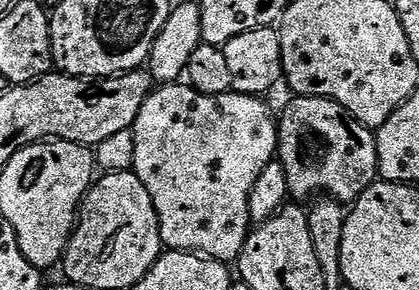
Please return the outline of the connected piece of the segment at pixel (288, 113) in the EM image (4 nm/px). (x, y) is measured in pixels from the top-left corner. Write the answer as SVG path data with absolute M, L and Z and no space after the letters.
M293 96L290 104L279 112L277 122L276 159L287 176L290 197L305 200L308 196L328 194L332 199L352 202L378 179L377 138L374 129L363 126L339 102L328 96Z

